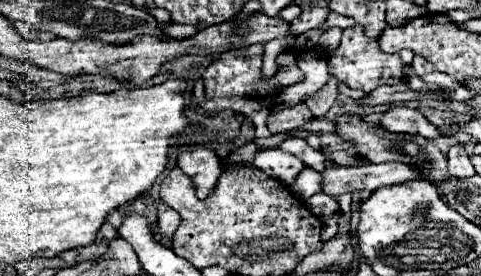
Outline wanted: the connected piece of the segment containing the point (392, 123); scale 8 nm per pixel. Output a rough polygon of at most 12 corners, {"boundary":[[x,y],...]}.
{"boundary":[[393,107],[381,125],[393,133],[441,137],[427,117],[413,107]]}

